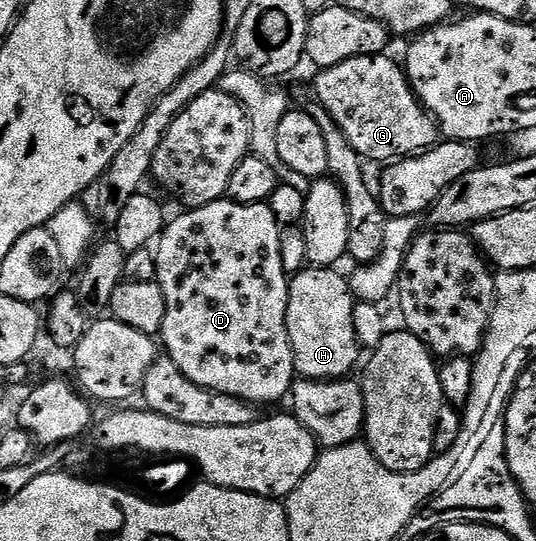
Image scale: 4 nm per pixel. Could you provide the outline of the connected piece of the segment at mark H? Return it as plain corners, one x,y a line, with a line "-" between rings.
307,266
301,272
289,277
290,293
288,294
288,338
294,351
294,371
299,377
308,380
341,380
349,377
350,372
358,364
360,345
356,338
354,325
354,291
350,289
350,281
341,276
334,268
316,268

